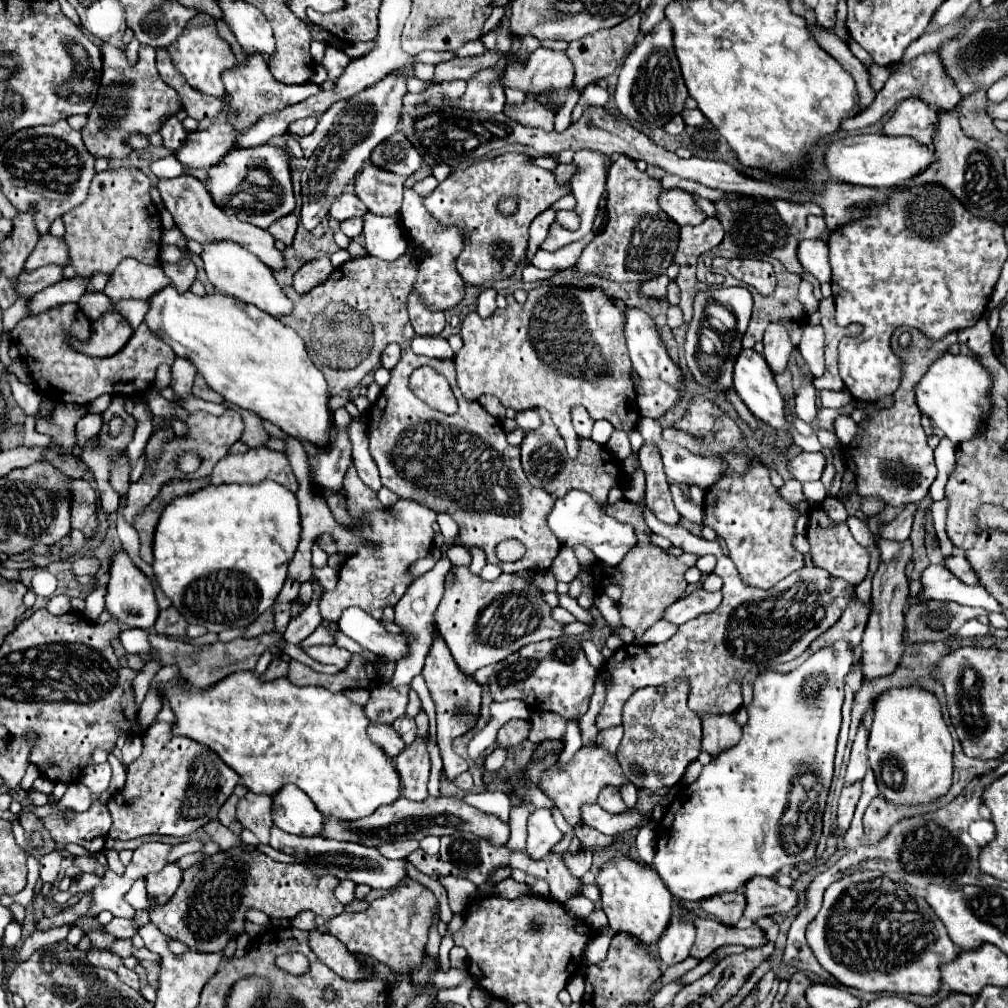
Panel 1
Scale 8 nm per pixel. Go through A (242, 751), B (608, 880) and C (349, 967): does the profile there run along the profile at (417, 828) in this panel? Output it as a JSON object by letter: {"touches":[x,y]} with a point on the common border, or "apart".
{"A":{"touches":[361,817]},"B":"apart","C":"apart"}

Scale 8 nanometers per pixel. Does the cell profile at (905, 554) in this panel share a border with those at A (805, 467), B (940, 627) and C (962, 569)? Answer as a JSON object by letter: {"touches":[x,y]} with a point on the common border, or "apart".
{"A":"apart","B":{"touches":[904,625]},"C":"apart"}

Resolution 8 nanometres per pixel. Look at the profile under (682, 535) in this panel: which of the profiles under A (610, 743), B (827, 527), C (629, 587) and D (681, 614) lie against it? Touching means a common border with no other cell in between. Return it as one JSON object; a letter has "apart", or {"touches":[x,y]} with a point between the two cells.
{"A":{"touches":[610,727]},"B":{"touches":[834,576]},"C":{"touches":[644,519]},"D":{"touches":[705,613]}}

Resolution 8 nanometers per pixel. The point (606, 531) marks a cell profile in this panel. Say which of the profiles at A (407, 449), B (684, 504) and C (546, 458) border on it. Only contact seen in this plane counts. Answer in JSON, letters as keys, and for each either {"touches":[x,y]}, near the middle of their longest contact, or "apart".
{"A":{"touches":[548,525]},"B":"apart","C":{"touches":[583,491]}}

